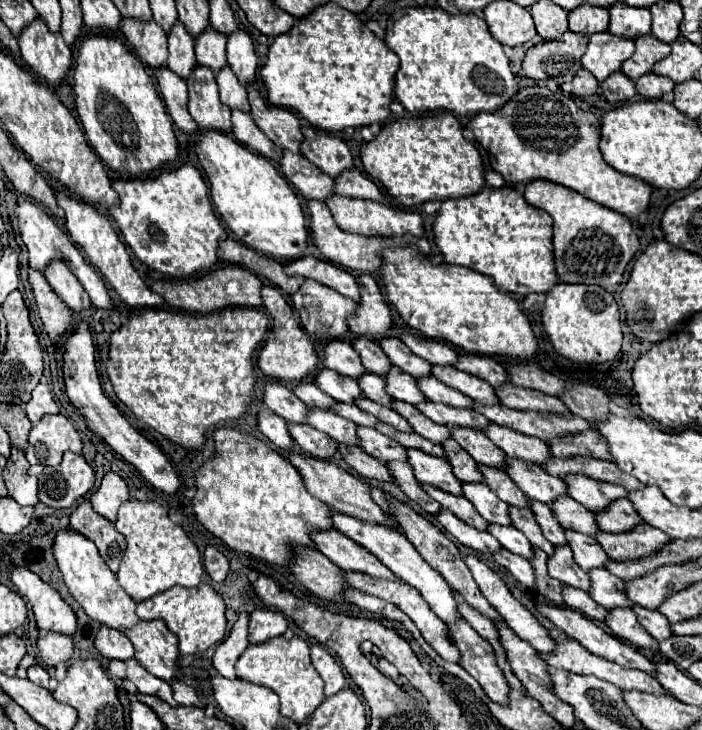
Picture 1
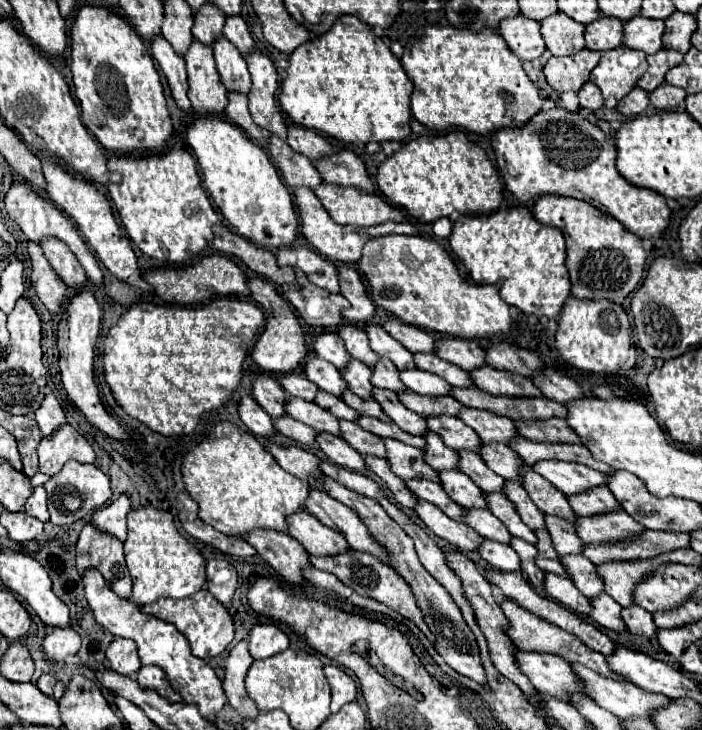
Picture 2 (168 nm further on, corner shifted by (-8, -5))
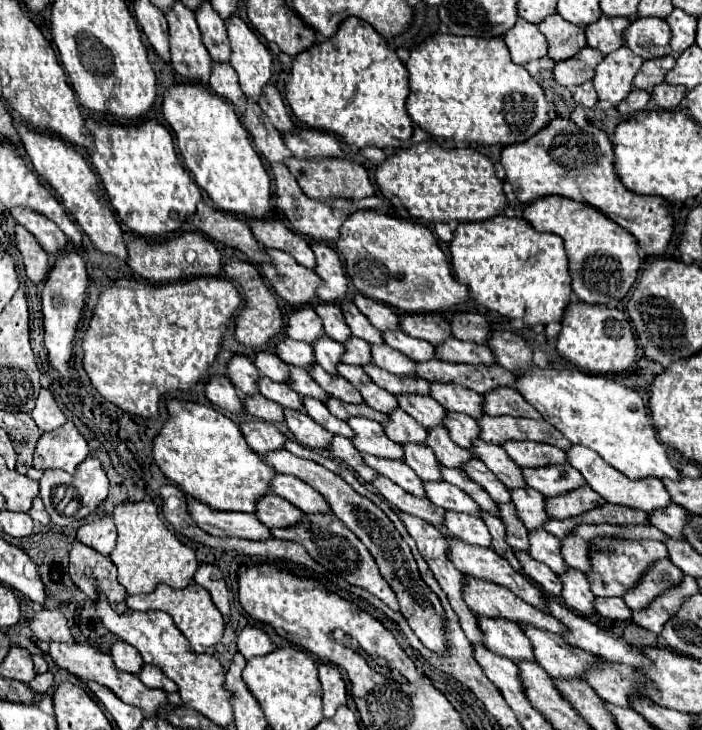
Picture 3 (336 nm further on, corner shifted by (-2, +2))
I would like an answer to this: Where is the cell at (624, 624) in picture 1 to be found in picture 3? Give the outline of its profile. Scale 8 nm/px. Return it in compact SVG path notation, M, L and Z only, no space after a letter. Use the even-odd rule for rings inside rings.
M565 568L559 576L563 590L561 590L561 598L565 602L567 608L589 616L595 614L593 610L593 594L589 590L589 582L585 578L585 574L581 570L573 570L573 568Z

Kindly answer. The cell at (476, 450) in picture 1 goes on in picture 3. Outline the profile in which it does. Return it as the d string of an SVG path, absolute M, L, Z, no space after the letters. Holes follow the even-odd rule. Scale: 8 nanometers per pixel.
M401 394L397 396L397 402L399 408L403 408L411 418L415 418L425 428L441 424L445 418L445 408L439 402L435 402L431 396Z

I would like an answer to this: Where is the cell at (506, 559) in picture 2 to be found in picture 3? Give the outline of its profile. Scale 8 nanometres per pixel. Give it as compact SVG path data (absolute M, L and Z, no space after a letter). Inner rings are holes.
M445 512L445 528L459 540L477 546L491 546L491 534L479 516Z

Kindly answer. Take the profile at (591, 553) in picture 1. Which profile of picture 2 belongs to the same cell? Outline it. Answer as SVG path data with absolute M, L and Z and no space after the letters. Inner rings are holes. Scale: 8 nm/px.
M545 515L545 523L547 523L547 531L553 539L553 545L557 549L559 555L567 555L567 553L583 553L583 541L579 541L575 527L559 517L553 515Z

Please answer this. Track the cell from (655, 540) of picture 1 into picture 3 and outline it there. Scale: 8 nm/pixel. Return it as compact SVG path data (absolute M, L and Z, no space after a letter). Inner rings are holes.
M581 486L577 490L571 490L569 494L545 498L547 514L559 520L571 518L575 514L583 514L587 510L593 510L599 504L605 504L605 500L597 492L593 492L589 486Z

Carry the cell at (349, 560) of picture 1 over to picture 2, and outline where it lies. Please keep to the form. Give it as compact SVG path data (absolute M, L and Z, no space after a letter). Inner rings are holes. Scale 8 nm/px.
M307 511L295 513L289 519L289 535L295 537L307 553L315 557L335 557L349 551L349 545L341 533L327 529L317 517L311 517Z

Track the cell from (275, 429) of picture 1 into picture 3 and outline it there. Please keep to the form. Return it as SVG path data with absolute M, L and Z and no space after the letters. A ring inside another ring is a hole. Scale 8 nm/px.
M213 374L207 378L205 396L211 404L225 408L229 412L241 412L243 410L243 402L241 402L237 390L229 382L229 378L223 374Z

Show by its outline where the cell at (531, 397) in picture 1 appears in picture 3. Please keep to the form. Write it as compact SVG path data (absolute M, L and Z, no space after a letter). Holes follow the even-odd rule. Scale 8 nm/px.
M447 338L441 346L435 346L435 358L453 362L453 364L495 364L495 358L489 346L475 342L461 342L457 338Z

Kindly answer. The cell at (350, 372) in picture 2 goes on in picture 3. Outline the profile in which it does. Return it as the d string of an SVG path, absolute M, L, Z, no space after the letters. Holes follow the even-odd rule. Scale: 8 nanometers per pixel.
M327 336L319 338L315 344L313 344L313 356L315 356L315 362L327 370L329 374L337 374L337 364L341 362L341 354L343 354L343 346Z

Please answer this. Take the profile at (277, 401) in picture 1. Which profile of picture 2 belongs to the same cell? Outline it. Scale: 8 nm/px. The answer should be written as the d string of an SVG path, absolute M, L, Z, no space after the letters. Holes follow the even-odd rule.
M259 375L253 383L253 397L273 419L287 415L287 395L277 379Z

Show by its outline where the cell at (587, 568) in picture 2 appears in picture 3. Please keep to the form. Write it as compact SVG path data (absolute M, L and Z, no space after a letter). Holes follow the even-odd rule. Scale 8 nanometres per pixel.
M547 530L529 532L529 556L545 566L549 566L555 574L565 570L565 560L559 556L561 542Z

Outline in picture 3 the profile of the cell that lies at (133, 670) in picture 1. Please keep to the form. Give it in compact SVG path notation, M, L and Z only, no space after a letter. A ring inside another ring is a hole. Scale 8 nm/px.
M145 664L143 670L141 670L141 674L139 674L139 678L149 688L159 688L159 690L165 690L169 694L177 690L177 686L161 672L161 668L157 668L153 664Z

